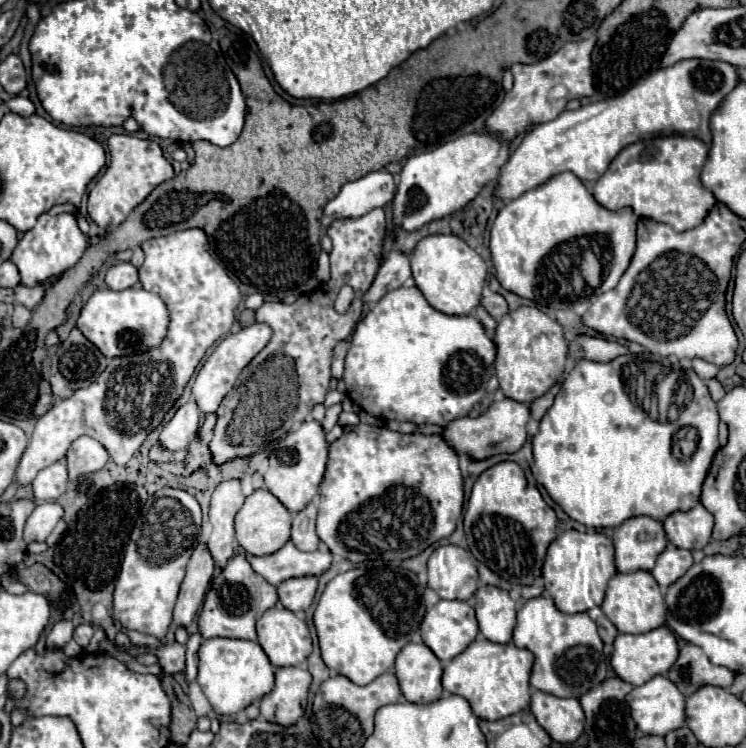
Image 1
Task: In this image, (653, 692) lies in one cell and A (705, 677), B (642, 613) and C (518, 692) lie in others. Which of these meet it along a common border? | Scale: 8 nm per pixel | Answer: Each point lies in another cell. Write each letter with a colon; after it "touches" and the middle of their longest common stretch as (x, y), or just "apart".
A: touches (675, 687)
B: apart
C: apart

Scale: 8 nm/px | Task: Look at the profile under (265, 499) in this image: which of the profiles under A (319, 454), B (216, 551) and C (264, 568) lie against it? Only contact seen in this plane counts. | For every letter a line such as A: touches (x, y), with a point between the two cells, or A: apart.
A: touches (276, 498)
B: touches (234, 521)
C: touches (267, 554)

